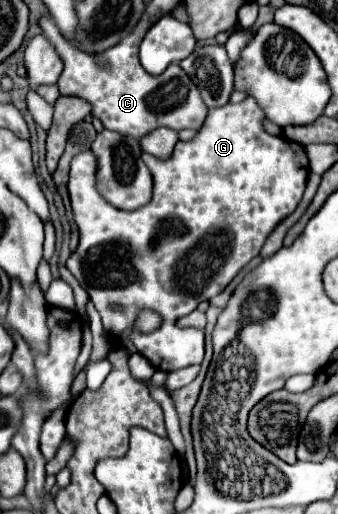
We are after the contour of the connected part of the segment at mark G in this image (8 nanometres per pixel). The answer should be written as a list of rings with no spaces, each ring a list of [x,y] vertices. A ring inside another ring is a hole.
[[[248,96],[240,104],[212,108],[200,132],[188,142],[178,142],[170,158],[160,160],[152,154],[143,153],[142,160],[152,170],[154,194],[146,206],[132,212],[114,208],[96,192],[97,160],[92,150],[84,150],[72,158],[68,190],[74,220],[80,228],[80,244],[68,258],[66,266],[92,298],[104,330],[110,336],[116,336],[116,332],[126,334],[136,350],[158,370],[172,372],[192,364],[202,364],[204,330],[178,328],[176,320],[190,314],[202,300],[210,300],[220,294],[234,276],[260,254],[268,234],[280,220],[296,210],[304,194],[308,180],[308,156],[304,146],[284,136],[268,134],[264,130],[264,118],[264,110],[252,96]],[[140,310],[158,312],[162,316],[162,324],[150,334],[136,332],[134,322]]]

